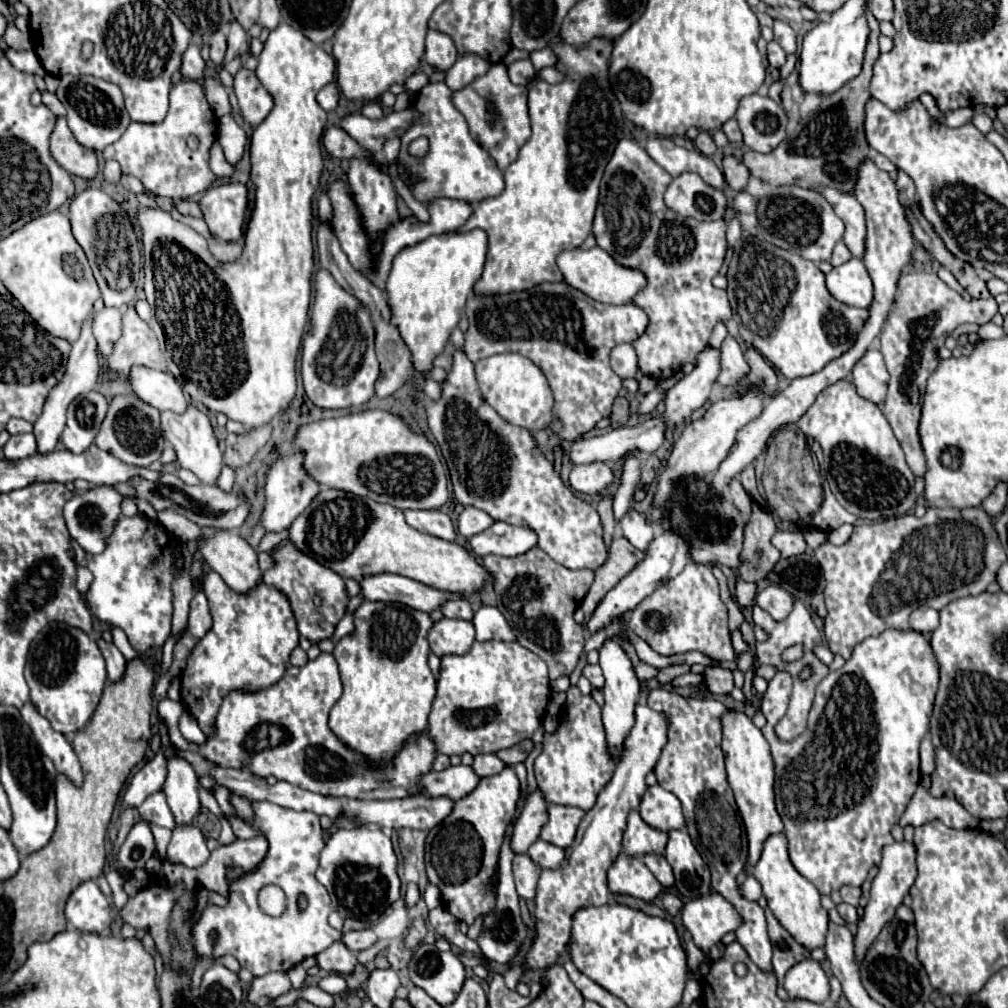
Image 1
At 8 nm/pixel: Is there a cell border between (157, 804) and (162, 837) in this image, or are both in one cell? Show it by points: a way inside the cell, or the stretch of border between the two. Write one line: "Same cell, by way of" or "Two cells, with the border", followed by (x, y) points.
Two cells, with the border (148, 823), (153, 823), (162, 826), (163, 828), (168, 828), (172, 831)

